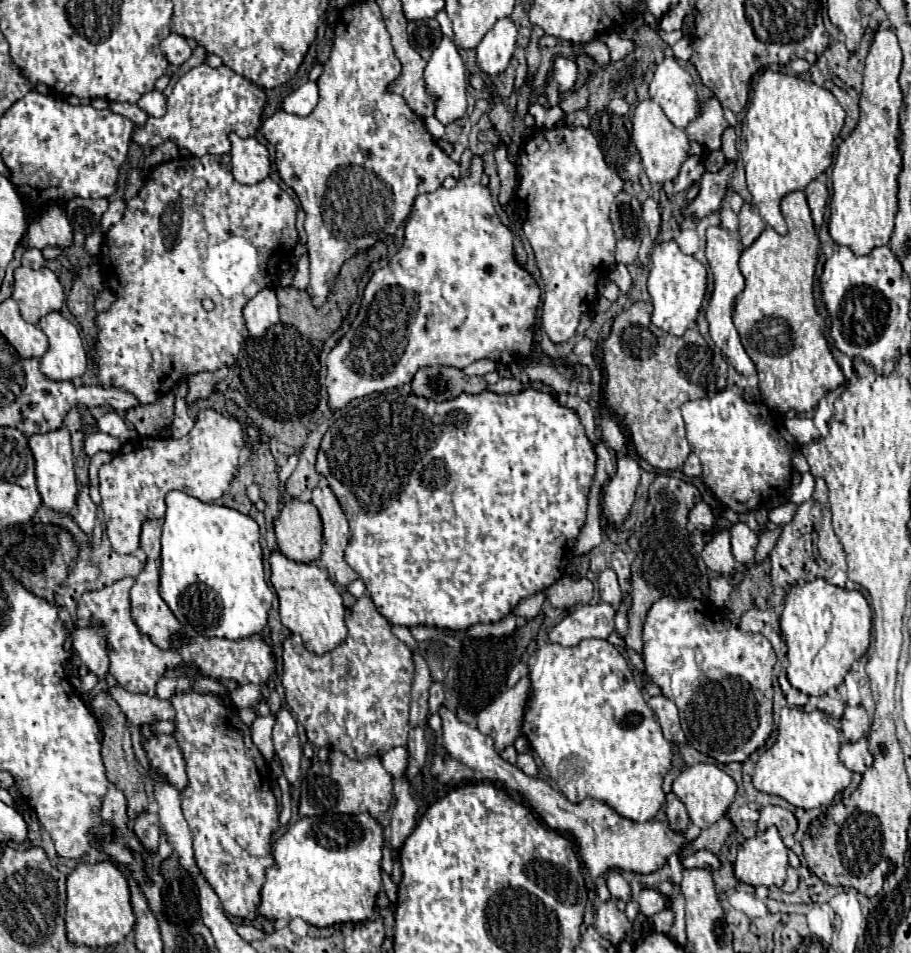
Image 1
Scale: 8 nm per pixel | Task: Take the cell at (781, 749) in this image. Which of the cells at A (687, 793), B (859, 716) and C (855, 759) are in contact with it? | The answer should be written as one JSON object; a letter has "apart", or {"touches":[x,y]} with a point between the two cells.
{"A":"apart","B":{"touches":[839,731]},"C":{"touches":[842,761]}}

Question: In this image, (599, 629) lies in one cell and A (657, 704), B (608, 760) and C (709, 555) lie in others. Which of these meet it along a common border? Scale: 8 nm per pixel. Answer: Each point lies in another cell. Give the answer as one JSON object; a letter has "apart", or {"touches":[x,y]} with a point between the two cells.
{"A":"apart","B":{"touches":[577,643]},"C":"apart"}

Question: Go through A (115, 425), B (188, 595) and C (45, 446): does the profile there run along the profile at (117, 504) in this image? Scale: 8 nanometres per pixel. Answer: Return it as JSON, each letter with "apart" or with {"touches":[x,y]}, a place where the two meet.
{"A":{"touches":[130,439]},"B":{"touches":[184,493]},"C":"apart"}

